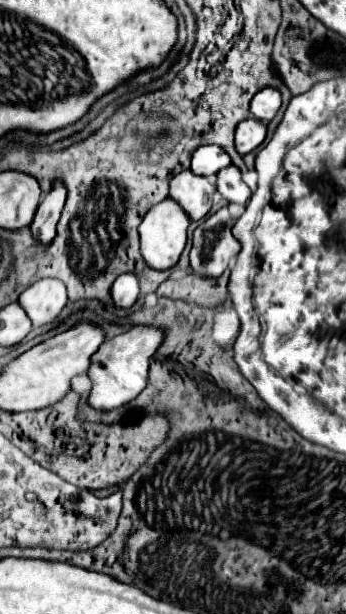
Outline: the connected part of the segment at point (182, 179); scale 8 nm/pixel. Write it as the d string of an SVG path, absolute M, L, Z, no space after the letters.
M185 169L171 179L169 195L177 199L177 203L181 203L185 211L189 211L189 217L193 221L199 221L209 213L215 191L215 177L209 179L203 175L195 175L191 169Z

